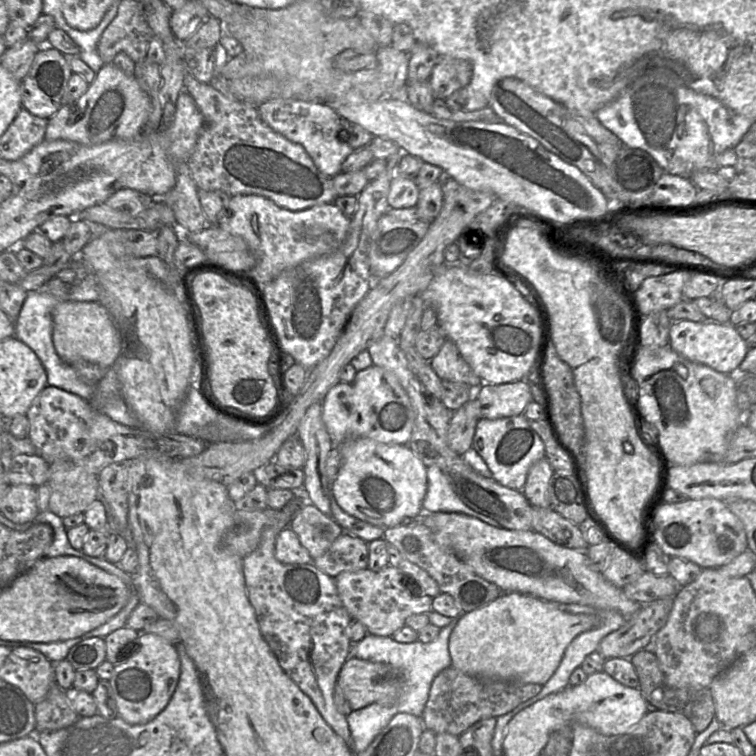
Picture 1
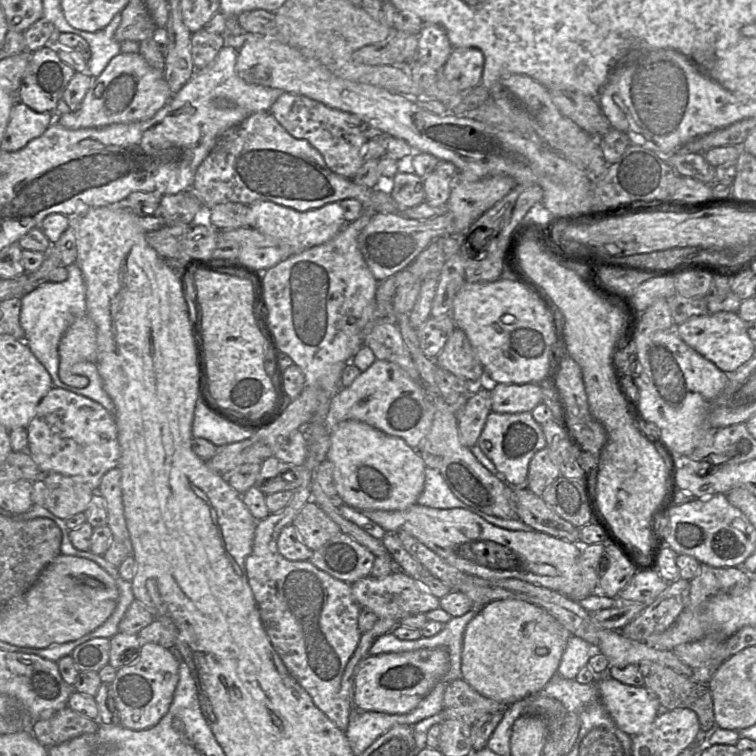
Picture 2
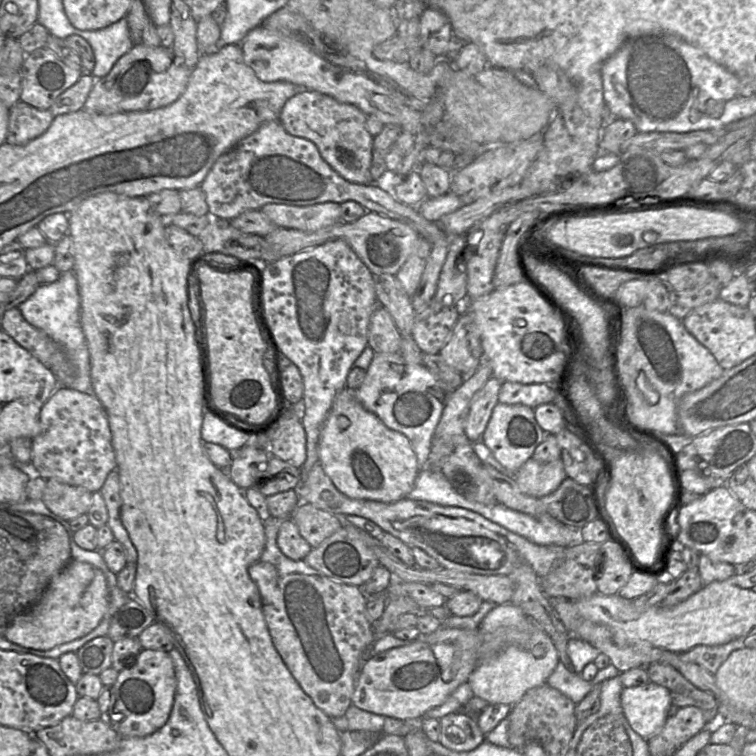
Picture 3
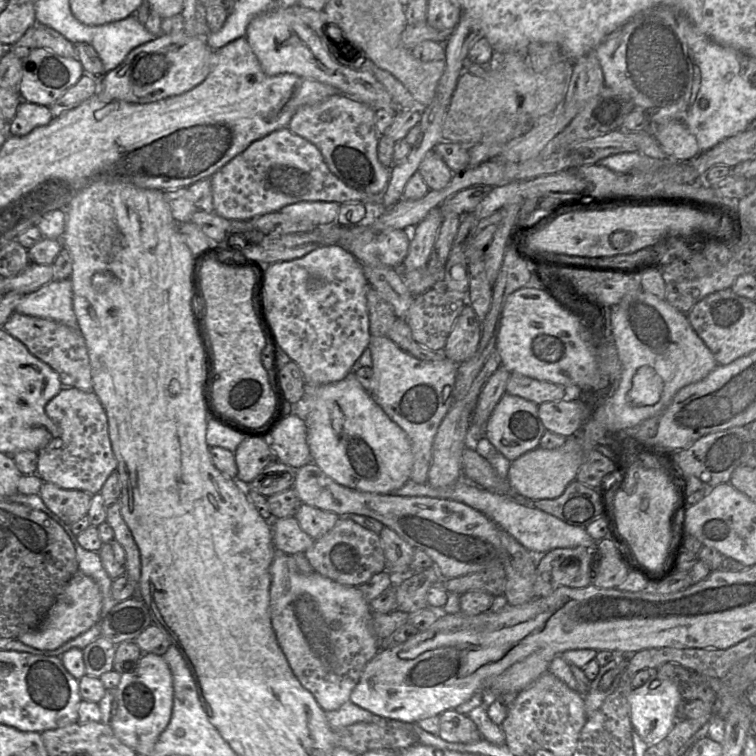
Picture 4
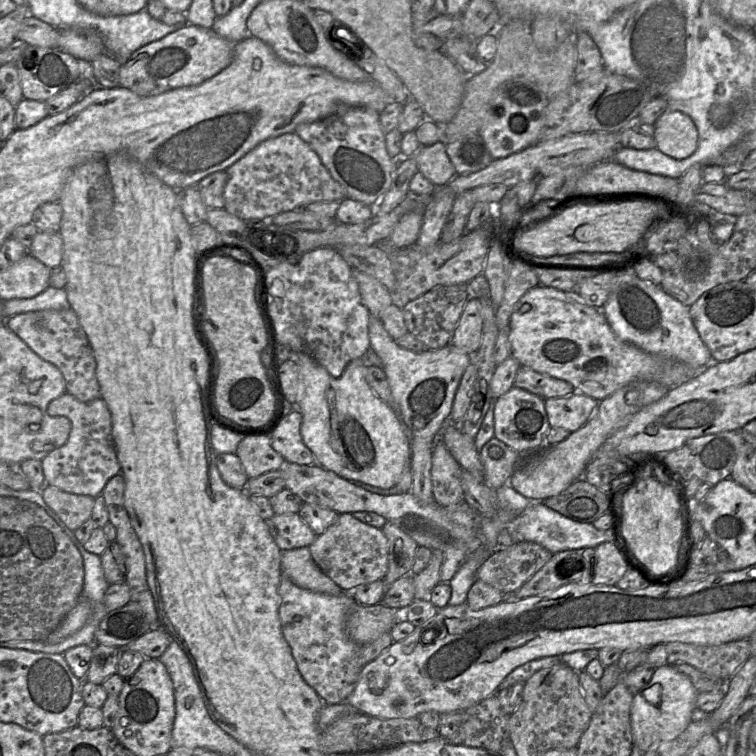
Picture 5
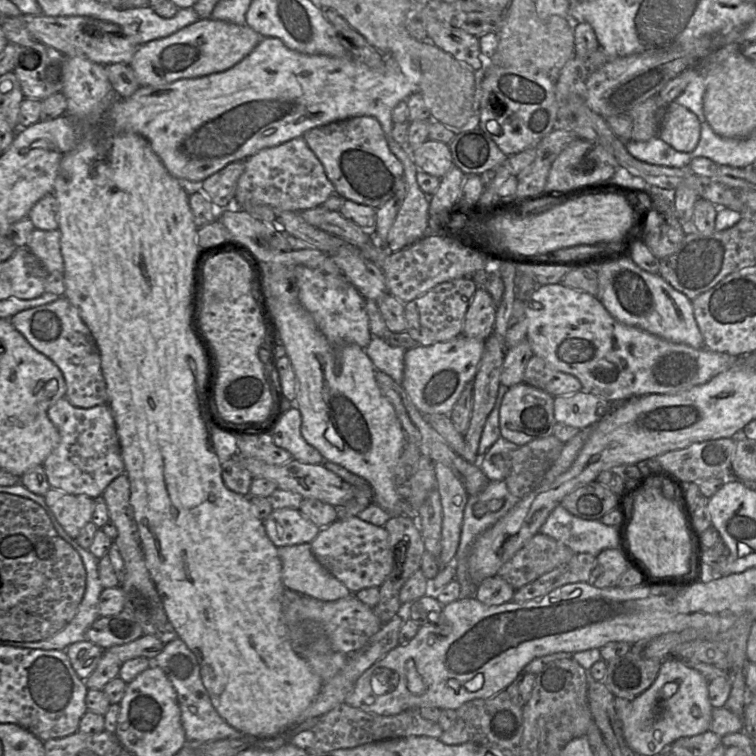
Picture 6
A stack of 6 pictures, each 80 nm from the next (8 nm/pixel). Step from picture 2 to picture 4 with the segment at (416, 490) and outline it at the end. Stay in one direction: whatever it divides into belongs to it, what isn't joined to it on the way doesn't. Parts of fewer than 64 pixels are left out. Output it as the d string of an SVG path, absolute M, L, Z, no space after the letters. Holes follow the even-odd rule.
M354 370L335 383L305 384L303 401L312 462L335 482L363 492L390 494L410 480L413 453L407 434L363 388Z

